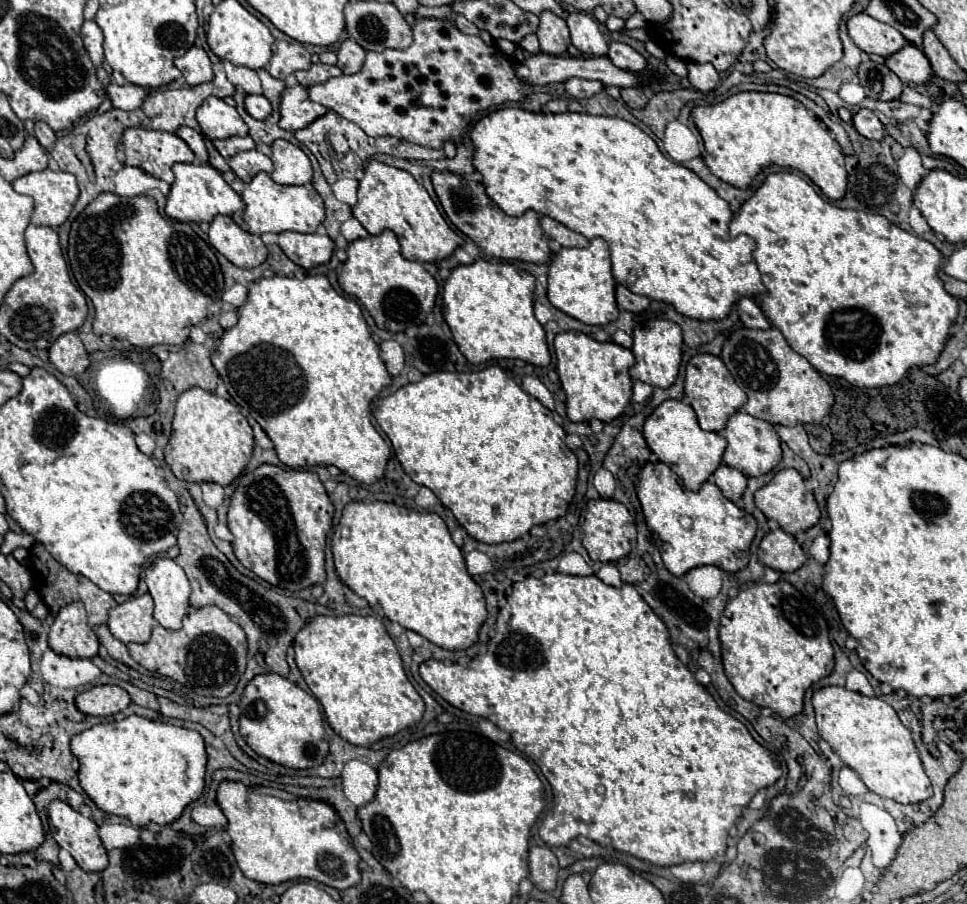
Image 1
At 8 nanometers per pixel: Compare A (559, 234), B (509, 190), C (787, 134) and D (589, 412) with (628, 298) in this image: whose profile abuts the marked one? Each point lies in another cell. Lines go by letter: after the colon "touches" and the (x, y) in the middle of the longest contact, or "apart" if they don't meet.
A: apart
B: touches (633, 292)
C: apart
D: apart

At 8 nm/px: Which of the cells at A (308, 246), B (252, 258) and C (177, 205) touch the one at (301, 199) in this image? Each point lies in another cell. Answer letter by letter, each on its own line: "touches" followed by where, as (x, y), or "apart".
A: touches (299, 232)
B: touches (254, 233)
C: touches (243, 201)

